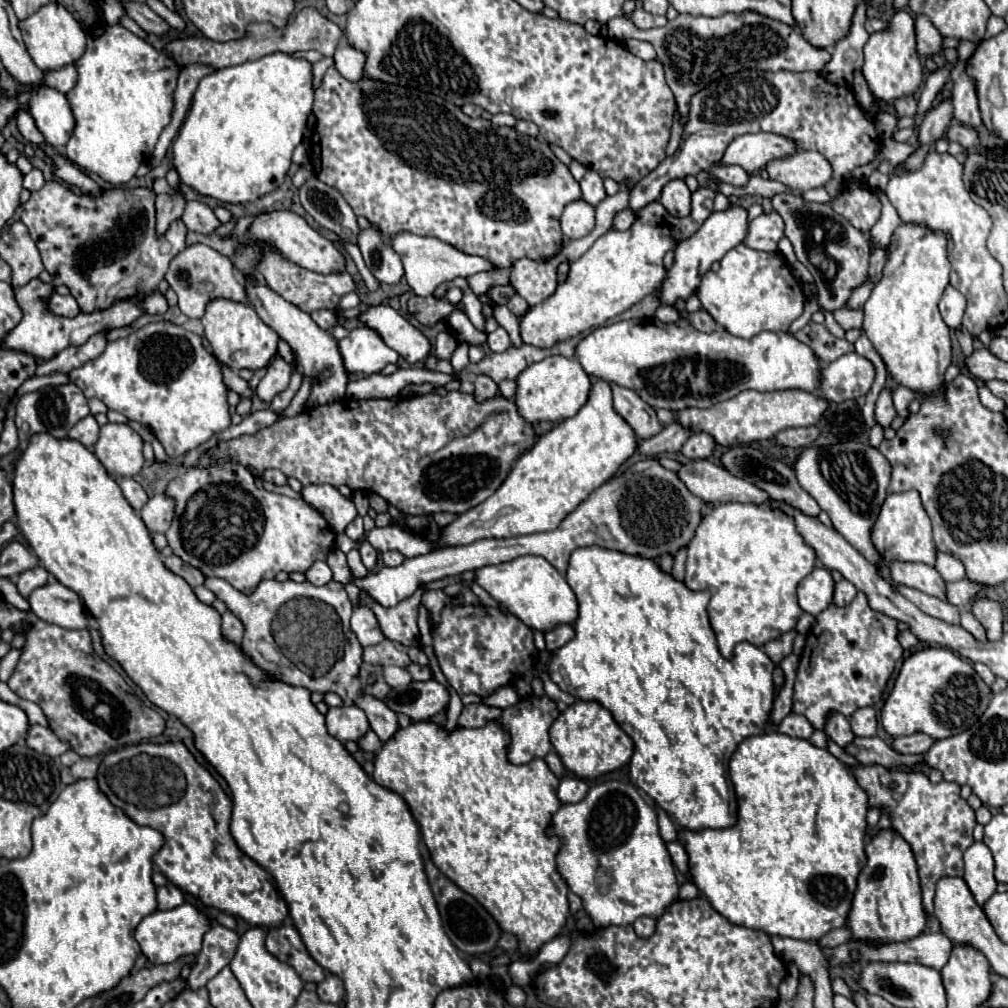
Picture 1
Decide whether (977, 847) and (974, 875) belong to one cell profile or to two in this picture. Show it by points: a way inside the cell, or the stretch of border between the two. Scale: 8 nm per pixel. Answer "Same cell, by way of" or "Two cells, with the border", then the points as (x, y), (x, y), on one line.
Same cell, by way of (973, 873)

